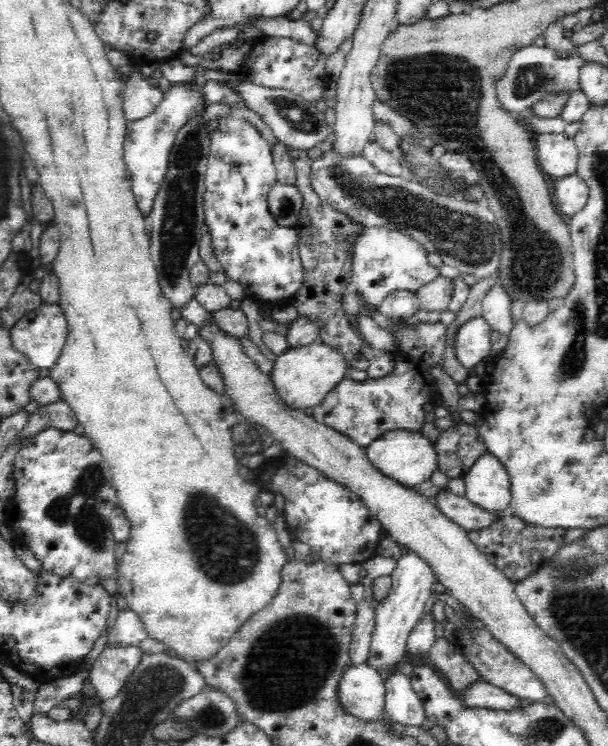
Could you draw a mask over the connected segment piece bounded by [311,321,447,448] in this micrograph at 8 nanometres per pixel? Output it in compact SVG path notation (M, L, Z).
M438 321L392 329L391 333L397 342L395 350L391 351L394 358L392 372L384 378L367 378L363 382L345 376L331 393L312 408L311 416L316 422L341 431L364 448L395 427L420 432L425 422L424 405L433 404L439 395L430 370L434 364L442 364L444 360L446 328L446 325Z

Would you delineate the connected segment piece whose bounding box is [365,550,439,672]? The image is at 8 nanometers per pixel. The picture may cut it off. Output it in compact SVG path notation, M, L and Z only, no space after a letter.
M409 550L409 553L402 554L396 562L397 566L391 573L390 592L381 601L374 602L375 625L365 664L378 672L394 670L396 665L403 662L407 638L414 624L424 614L426 600L439 588L431 566L414 551Z

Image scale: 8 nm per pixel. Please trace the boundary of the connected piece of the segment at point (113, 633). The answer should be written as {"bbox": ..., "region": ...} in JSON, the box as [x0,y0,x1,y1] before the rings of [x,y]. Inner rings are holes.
{"bbox":[108,609,147,647],"region":[[[130,609],[118,612],[116,622],[109,629],[108,643],[118,643],[118,645],[128,645],[138,647],[147,637],[145,626],[140,617]]]}

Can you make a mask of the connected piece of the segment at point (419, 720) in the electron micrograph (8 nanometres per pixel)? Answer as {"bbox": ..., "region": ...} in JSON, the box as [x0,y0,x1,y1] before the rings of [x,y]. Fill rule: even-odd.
{"bbox":[385,671,427,726],"region":[[[395,671],[385,680],[385,711],[390,722],[395,721],[402,726],[422,726],[427,720],[411,679]]]}

